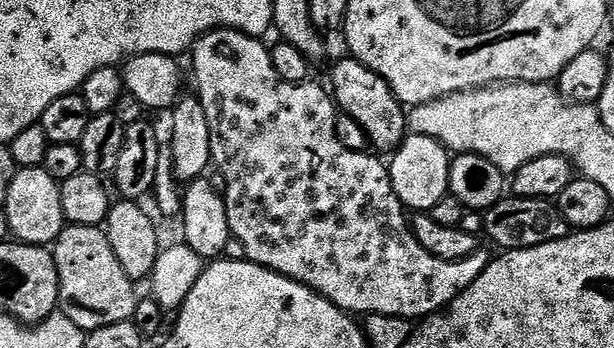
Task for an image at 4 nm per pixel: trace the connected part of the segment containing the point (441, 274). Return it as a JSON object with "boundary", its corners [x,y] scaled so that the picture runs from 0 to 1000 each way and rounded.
{"boundary":[[[360,78],[355,89],[329,101],[308,149],[311,193],[318,201],[318,250],[324,259],[321,282],[324,299],[334,313],[334,336],[340,336],[344,463],[349,489],[357,489],[357,503],[363,511],[365,532],[370,534],[363,575],[373,612],[373,658],[378,678],[397,704],[402,753],[417,756],[432,773],[484,807],[523,853],[542,865],[542,876],[549,876],[554,894],[567,897],[578,911],[632,905],[664,922],[687,922],[697,905],[717,894],[720,882],[730,882],[752,836],[764,830],[764,819],[770,819],[770,807],[777,807],[777,796],[783,796],[783,784],[796,753],[792,718],[777,718],[762,744],[744,750],[708,744],[699,727],[692,727],[692,716],[679,704],[679,681],[673,681],[656,586],[651,583],[647,555],[640,555],[632,471],[625,460],[622,468],[616,457],[619,454],[616,443],[562,428],[562,420],[555,417],[546,391],[549,310],[534,253],[518,250],[513,239],[472,239],[471,230],[459,227],[428,121],[427,109],[401,101],[391,89],[378,89],[375,78]]]}

